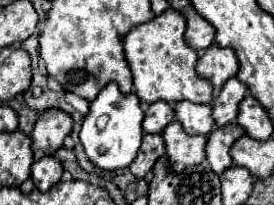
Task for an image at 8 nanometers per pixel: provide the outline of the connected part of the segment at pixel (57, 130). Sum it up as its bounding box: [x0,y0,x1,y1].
[33,108,73,154]

